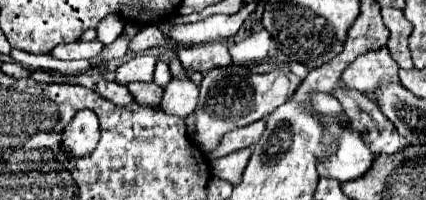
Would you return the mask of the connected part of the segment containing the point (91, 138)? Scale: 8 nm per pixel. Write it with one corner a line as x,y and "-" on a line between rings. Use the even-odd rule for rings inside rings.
84,109
80,111
72,123
64,129
62,133
62,145
66,151
70,151
72,155
82,155
88,153
90,149
96,147
100,139
100,131
98,131
98,119
96,115
92,115
92,111

